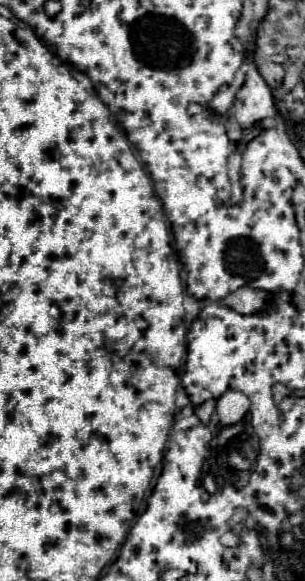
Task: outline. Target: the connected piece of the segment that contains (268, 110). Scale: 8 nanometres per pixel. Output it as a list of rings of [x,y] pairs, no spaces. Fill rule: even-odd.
[[[255,64],[246,75],[246,81],[240,89],[240,97],[236,103],[236,115],[240,115],[240,125],[244,131],[250,129],[250,125],[266,119],[266,117],[276,117],[280,115],[276,109],[276,101],[272,95],[270,85],[264,81],[264,77],[258,73]]]

